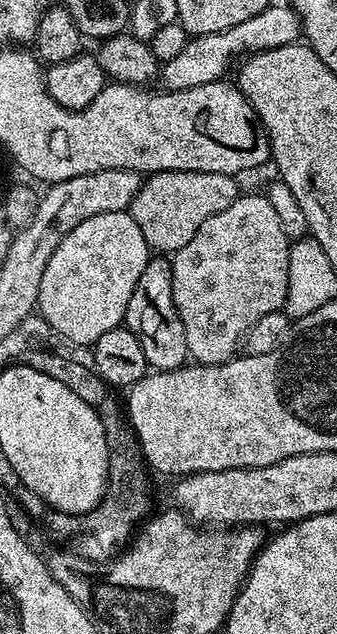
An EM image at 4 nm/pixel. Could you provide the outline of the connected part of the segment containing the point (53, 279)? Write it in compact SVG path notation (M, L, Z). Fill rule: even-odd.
M128 211L87 217L87 221L83 221L83 225L75 225L75 229L59 241L55 253L51 253L47 269L43 269L43 281L39 281L36 310L70 344L92 348L103 333L111 333L111 329L124 324L127 301L131 301L131 293L135 293L135 284L139 282L143 269L147 269L150 258L151 248Z

